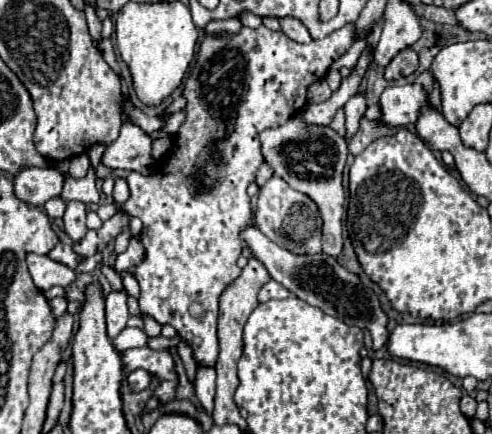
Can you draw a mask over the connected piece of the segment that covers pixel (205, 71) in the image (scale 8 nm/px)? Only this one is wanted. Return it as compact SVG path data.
M347 24L331 32L327 38L313 40L309 44L293 42L283 32L273 32L265 26L257 30L243 28L237 36L205 34L183 90L183 96L187 98L187 118L175 136L169 158L151 176L143 176L139 172L131 172L127 176L131 196L123 204L123 210L143 222L139 238L145 246L145 260L135 270L135 278L141 286L141 314L155 318L161 326L171 324L177 334L193 346L197 364L215 366L219 354L219 296L241 274L237 258L241 256L243 240L239 234L251 224L253 214L247 186L255 180L255 174L263 164L259 134L267 128L281 126L293 114L301 112L307 104L307 88L315 80L325 78L329 64L351 48L353 38L353 24Z

